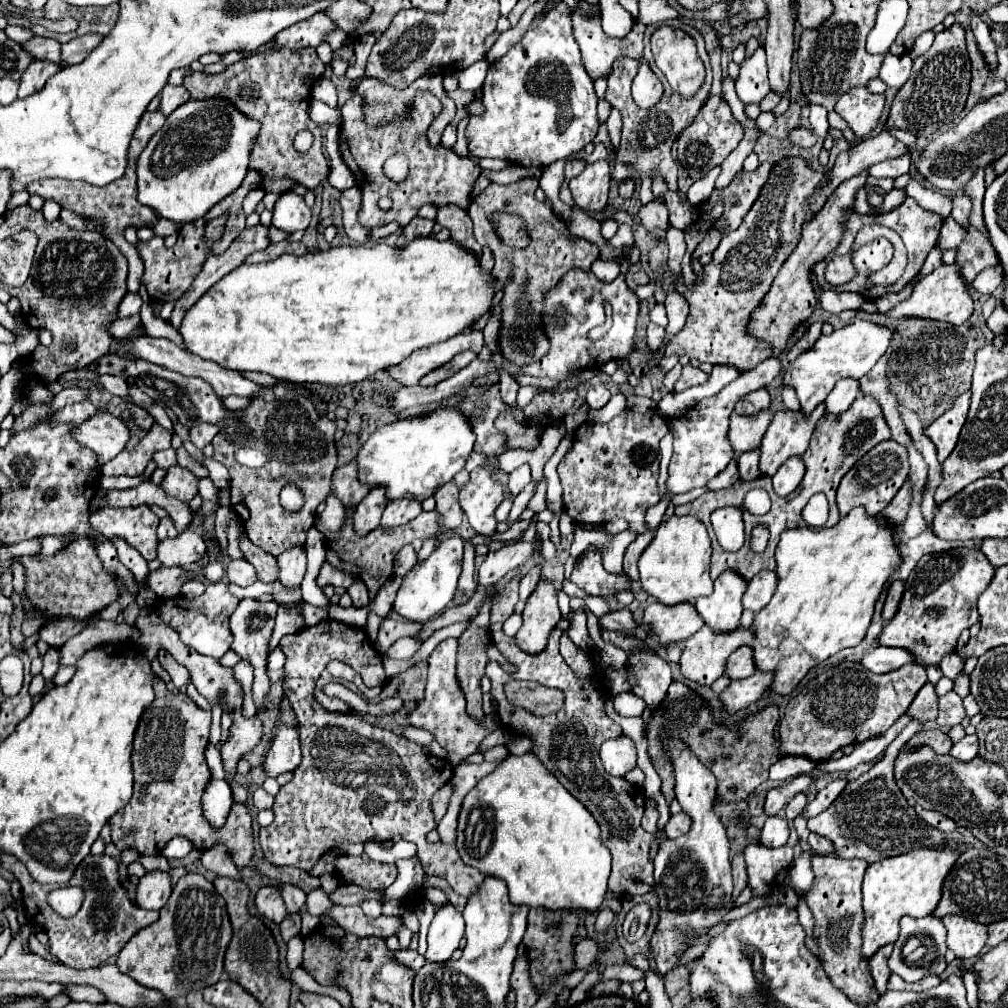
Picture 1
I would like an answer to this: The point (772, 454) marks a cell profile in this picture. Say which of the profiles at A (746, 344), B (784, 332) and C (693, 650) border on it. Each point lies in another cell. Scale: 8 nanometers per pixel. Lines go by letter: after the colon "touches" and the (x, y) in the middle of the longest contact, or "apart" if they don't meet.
A: apart
B: apart
C: apart

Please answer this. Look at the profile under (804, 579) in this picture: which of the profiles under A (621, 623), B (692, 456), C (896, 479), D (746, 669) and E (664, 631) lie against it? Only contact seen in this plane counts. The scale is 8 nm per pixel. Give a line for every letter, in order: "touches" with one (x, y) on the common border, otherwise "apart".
A: apart
B: apart
C: touches (864, 512)
D: touches (754, 666)
E: apart

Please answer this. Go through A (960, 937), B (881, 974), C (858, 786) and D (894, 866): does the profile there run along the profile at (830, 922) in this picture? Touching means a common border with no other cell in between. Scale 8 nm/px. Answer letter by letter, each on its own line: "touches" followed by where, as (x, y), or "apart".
A: apart
B: touches (872, 979)
C: touches (849, 859)
D: touches (863, 915)

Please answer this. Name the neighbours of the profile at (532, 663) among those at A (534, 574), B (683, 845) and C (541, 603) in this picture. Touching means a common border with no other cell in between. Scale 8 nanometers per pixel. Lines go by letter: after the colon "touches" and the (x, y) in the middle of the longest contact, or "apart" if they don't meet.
A: touches (519, 587)
B: touches (653, 876)
C: touches (529, 652)

